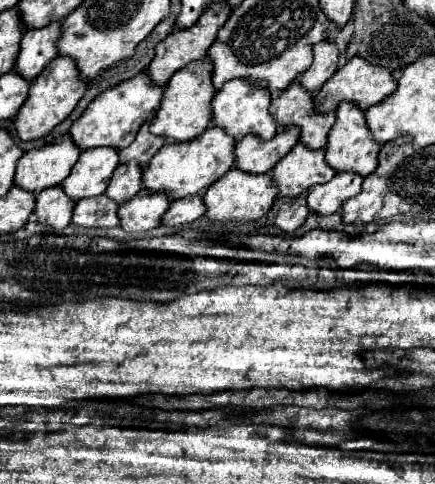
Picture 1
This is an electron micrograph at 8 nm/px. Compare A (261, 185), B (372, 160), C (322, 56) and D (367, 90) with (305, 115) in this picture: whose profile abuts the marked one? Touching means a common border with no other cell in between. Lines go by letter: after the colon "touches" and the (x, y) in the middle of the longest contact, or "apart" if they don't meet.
A: apart
B: touches (330, 129)
C: touches (304, 87)
D: touches (319, 111)

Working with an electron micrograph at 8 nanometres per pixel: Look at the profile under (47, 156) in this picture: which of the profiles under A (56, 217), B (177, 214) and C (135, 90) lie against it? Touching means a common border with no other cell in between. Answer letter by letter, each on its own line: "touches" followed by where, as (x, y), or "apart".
A: touches (48, 187)
B: apart
C: touches (74, 142)

